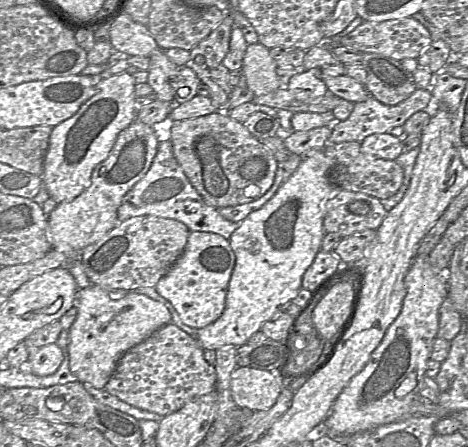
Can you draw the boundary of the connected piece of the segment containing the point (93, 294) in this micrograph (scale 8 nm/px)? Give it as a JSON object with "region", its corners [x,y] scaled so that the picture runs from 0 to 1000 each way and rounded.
{"region":[[[194,638],[162,655],[165,707],[147,740],[145,796],[152,832],[173,857],[224,866],[259,796],[365,720],[361,694],[344,678],[278,653],[241,669],[226,644]]]}

